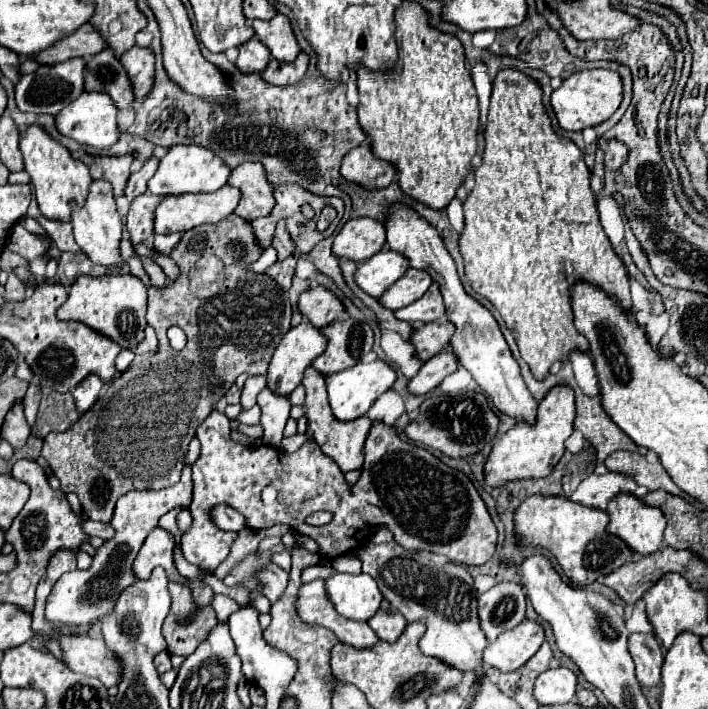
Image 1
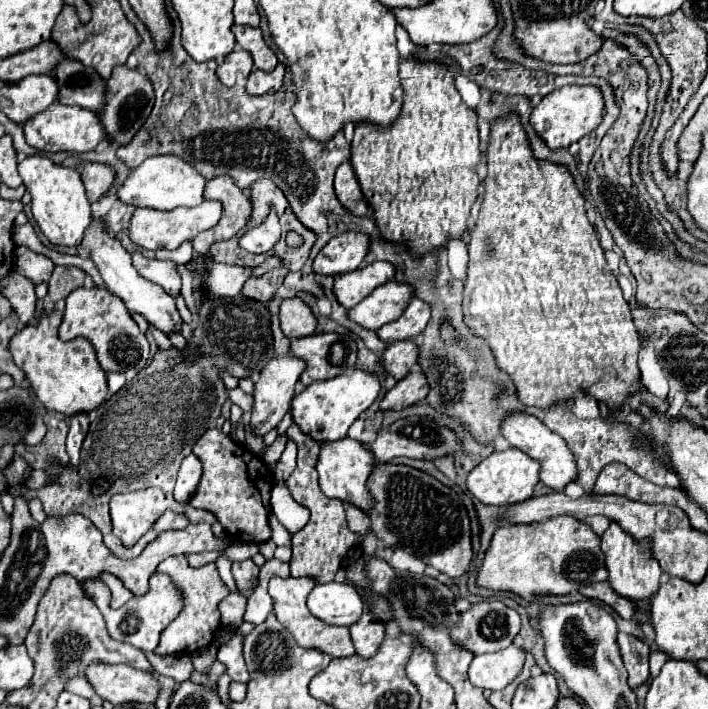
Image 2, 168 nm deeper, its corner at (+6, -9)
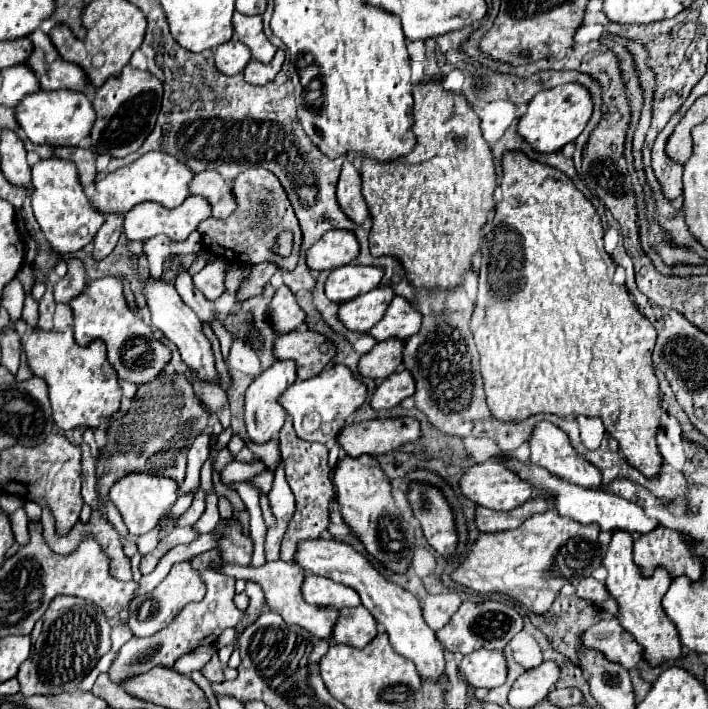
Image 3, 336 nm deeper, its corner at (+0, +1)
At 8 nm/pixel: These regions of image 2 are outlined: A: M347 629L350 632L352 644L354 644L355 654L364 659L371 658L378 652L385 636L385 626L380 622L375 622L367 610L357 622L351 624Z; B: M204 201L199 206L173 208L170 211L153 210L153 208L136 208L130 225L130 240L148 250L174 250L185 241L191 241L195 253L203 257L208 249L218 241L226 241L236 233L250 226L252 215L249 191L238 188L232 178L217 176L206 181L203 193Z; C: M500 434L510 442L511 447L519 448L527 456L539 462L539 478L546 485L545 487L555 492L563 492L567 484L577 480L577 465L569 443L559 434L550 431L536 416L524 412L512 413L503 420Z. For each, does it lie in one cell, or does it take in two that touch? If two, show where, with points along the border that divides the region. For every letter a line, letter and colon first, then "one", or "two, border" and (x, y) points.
A: one
B: two, border (204, 201), (216, 200), (221, 205), (221, 215), (212, 227), (202, 231), (192, 241)
C: one

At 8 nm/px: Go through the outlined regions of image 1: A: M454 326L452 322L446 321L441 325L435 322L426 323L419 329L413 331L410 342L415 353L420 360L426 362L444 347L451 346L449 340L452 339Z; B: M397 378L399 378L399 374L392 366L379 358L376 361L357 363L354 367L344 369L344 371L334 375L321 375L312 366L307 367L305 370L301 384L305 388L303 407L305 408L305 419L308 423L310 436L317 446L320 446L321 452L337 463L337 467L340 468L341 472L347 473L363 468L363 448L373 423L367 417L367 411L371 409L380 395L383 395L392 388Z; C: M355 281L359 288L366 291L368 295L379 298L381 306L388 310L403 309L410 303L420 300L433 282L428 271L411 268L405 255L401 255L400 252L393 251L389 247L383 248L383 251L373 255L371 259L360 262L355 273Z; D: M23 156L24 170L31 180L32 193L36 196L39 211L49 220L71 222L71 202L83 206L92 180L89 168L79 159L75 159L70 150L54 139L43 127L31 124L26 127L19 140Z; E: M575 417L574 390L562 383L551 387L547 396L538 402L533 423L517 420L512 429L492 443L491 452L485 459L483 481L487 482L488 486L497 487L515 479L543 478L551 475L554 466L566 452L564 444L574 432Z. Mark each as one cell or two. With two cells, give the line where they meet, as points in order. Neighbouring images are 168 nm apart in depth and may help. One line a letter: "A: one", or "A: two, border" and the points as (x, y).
A: one
B: two, border (325, 376), (328, 405), (337, 419), (350, 421), (365, 415)
C: two, border (410, 267), (394, 282), (378, 297)
D: one
E: one

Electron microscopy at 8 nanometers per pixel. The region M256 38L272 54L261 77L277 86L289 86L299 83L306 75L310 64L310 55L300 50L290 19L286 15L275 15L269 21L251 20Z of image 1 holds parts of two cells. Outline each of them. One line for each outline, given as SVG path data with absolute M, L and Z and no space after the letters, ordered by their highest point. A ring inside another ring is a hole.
M275 15L269 21L256 19L250 22L256 38L269 49L273 59L292 62L301 53L290 19L286 15Z
M301 51L296 57L296 60L292 62L282 62L271 58L271 62L268 62L264 73L261 73L261 77L267 83L271 83L271 85L294 85L295 83L301 82L305 77L309 64L310 55L304 53L304 51Z

